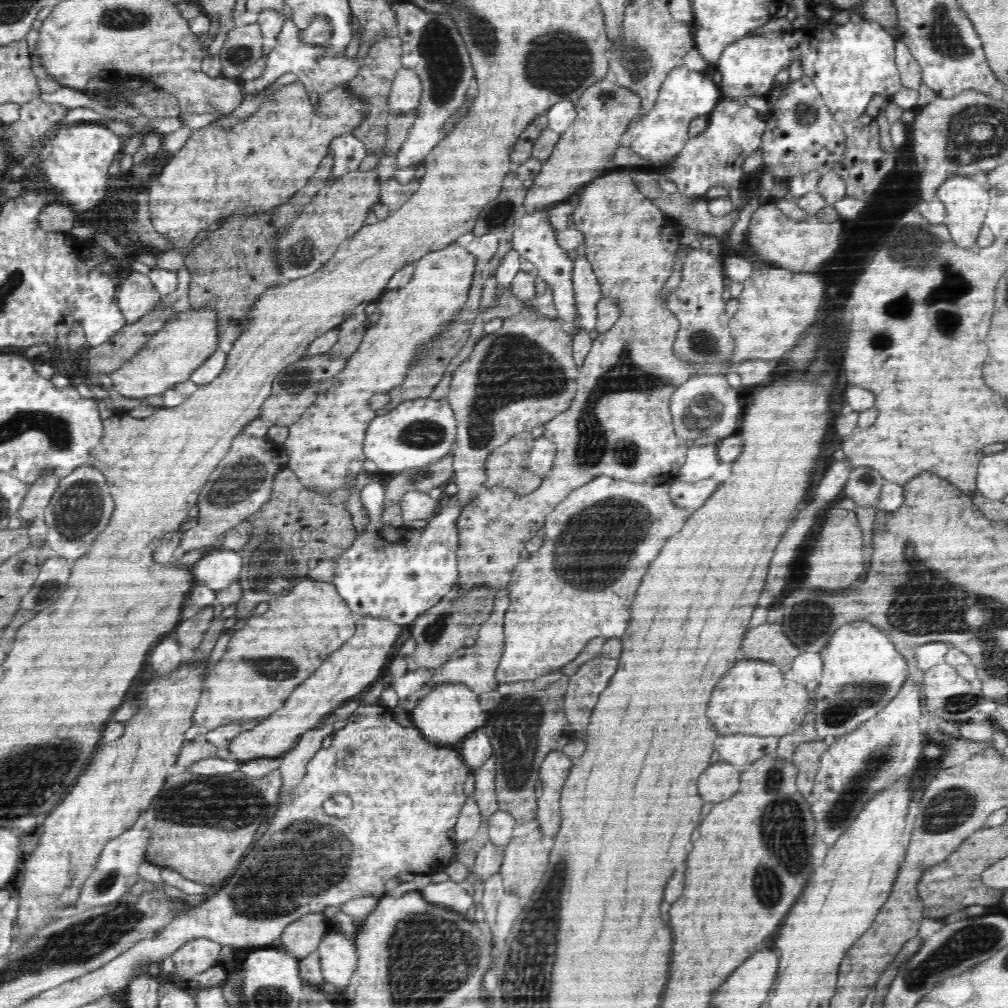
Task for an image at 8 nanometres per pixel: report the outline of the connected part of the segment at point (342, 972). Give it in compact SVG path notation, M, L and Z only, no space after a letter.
M334 925L334 930L329 930L317 951L325 982L333 984L338 992L342 992L348 985L352 972L357 969L358 956L354 940L345 938L338 926Z

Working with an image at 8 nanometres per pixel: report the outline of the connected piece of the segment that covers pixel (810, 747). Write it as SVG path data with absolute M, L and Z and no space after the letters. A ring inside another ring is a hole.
M828 740L806 741L798 745L791 762L798 774L796 778L797 789L804 797L809 798L818 772L819 760L828 750Z

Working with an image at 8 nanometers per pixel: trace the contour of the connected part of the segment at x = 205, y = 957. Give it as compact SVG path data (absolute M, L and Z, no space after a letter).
M199 937L183 944L172 954L176 968L171 975L176 981L188 981L200 972L218 964L218 954L222 945L214 940Z

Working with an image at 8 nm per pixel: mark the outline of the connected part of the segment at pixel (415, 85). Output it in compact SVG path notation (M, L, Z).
M402 67L394 77L390 94L387 99L387 107L396 116L402 113L415 111L420 104L422 96L422 81L412 69Z

